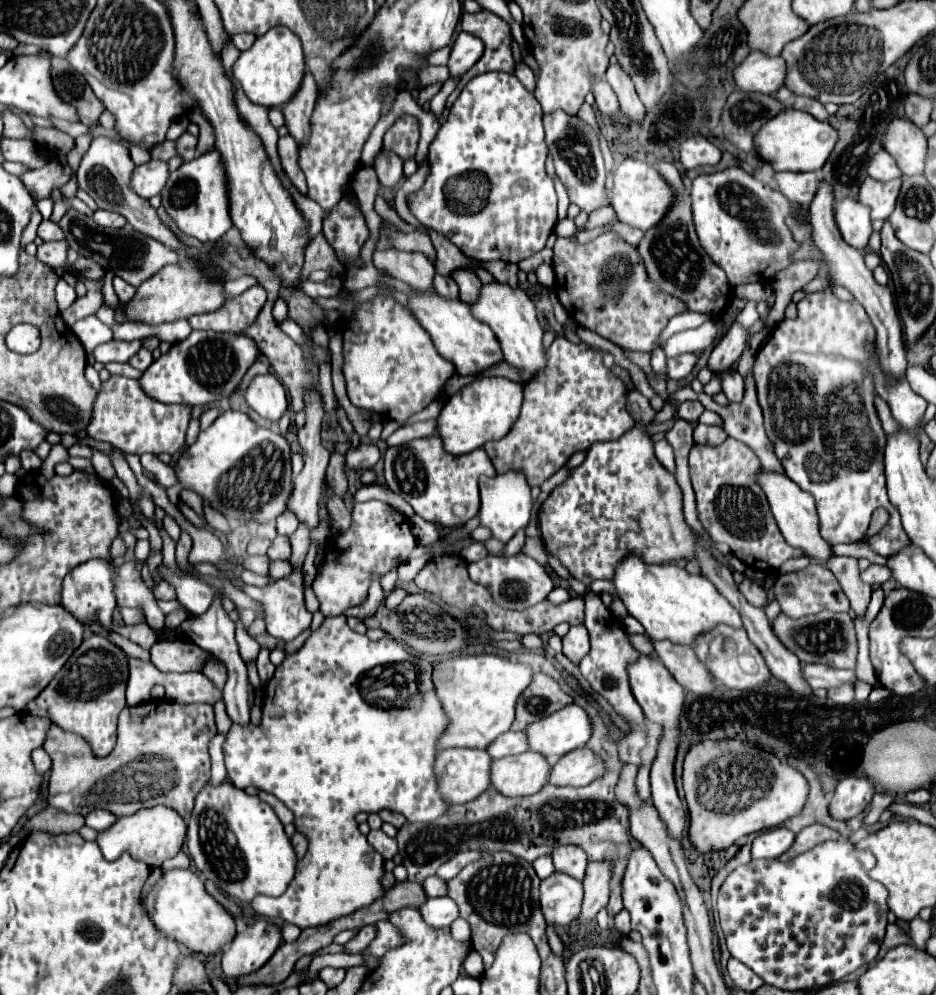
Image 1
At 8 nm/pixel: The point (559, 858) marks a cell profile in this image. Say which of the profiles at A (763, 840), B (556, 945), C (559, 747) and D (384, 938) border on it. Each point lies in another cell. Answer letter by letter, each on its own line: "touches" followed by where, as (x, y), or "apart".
A: apart
B: apart
C: apart
D: apart

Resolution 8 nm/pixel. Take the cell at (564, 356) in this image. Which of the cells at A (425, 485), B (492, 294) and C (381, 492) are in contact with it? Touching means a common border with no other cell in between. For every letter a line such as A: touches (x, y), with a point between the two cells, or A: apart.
A: touches (490, 459)
B: touches (540, 368)
C: apart

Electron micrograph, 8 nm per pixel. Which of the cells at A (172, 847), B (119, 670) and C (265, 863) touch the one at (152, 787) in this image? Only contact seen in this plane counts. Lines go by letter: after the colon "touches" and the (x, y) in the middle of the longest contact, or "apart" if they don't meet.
A: touches (154, 806)
B: touches (86, 741)
C: touches (194, 800)

